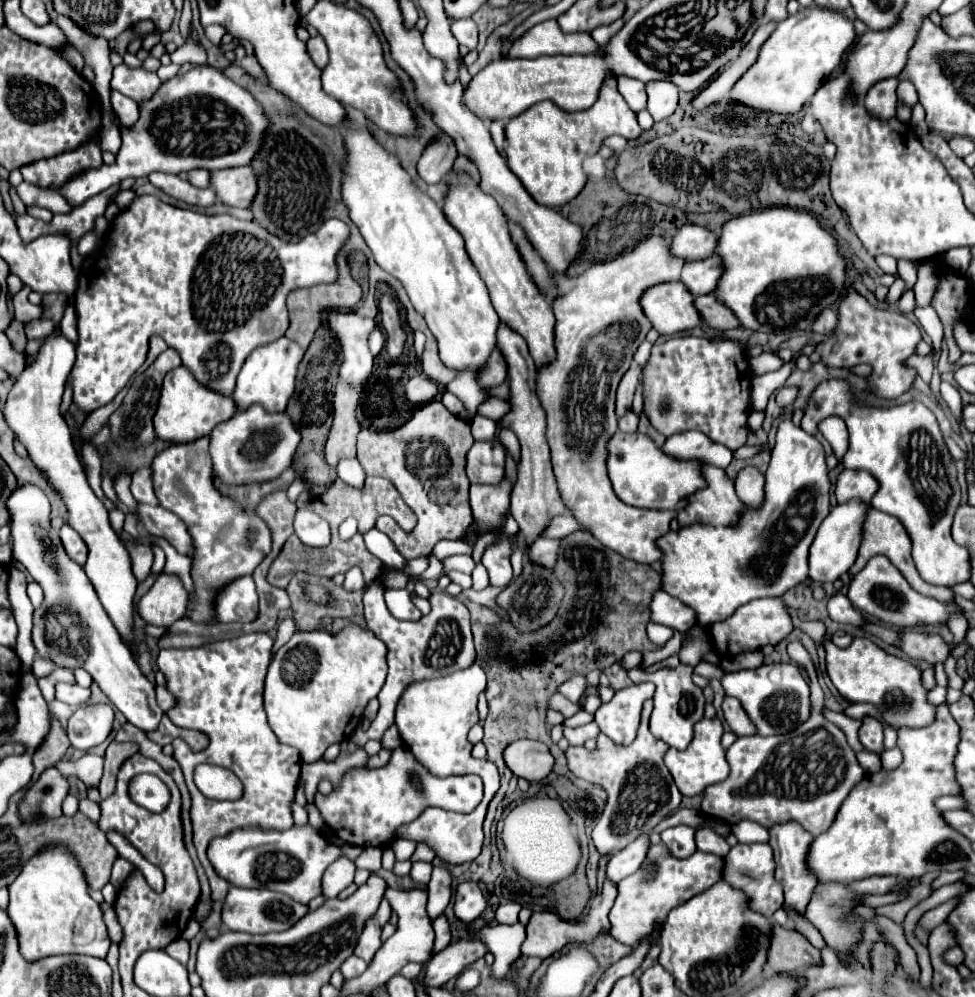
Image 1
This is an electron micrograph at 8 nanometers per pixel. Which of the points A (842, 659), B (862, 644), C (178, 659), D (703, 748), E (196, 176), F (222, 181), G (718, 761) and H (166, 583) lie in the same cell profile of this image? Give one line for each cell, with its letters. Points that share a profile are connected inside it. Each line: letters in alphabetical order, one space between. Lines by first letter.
A B
C
D G
E
F
H

